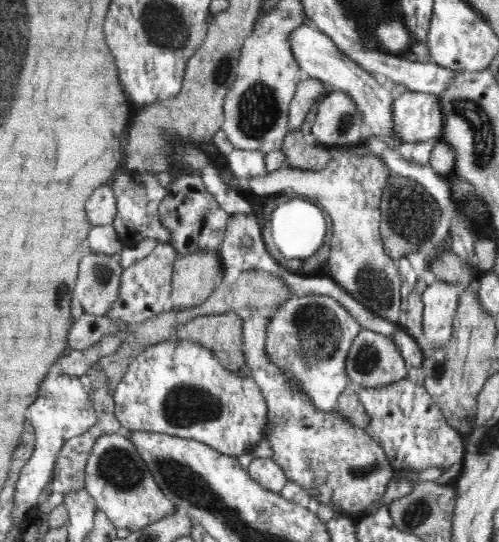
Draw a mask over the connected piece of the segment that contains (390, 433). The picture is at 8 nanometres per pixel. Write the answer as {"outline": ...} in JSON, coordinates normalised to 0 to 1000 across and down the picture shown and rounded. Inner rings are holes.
{"outline":[[[820,697],[760,716],[719,714],[717,738],[741,771],[731,792],[768,828],[790,873],[812,863],[840,873],[856,863],[894,869],[928,849],[932,823],[922,799],[900,786],[882,749],[854,718],[834,712]]]}

